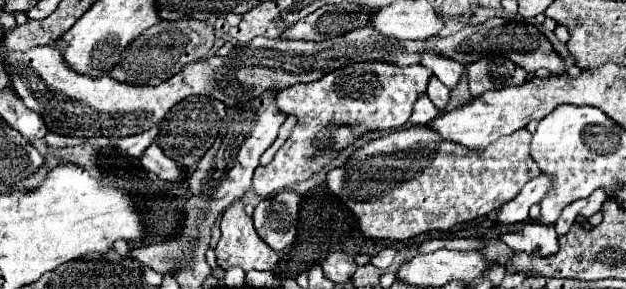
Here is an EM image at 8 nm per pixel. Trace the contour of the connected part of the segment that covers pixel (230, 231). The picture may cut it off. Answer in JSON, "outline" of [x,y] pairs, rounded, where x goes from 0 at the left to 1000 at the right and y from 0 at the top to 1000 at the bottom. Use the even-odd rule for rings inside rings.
{"outline":[[[374,699],[367,713],[367,727],[361,727],[355,740],[351,796],[355,796],[355,824],[351,824],[348,851],[345,851],[345,893],[348,893],[348,913],[355,927],[383,920],[390,934],[431,934],[431,927],[438,927],[444,913],[447,879],[438,872],[425,837],[415,830],[415,817],[409,810],[406,782],[403,782],[403,754],[390,734],[390,706]]]}

